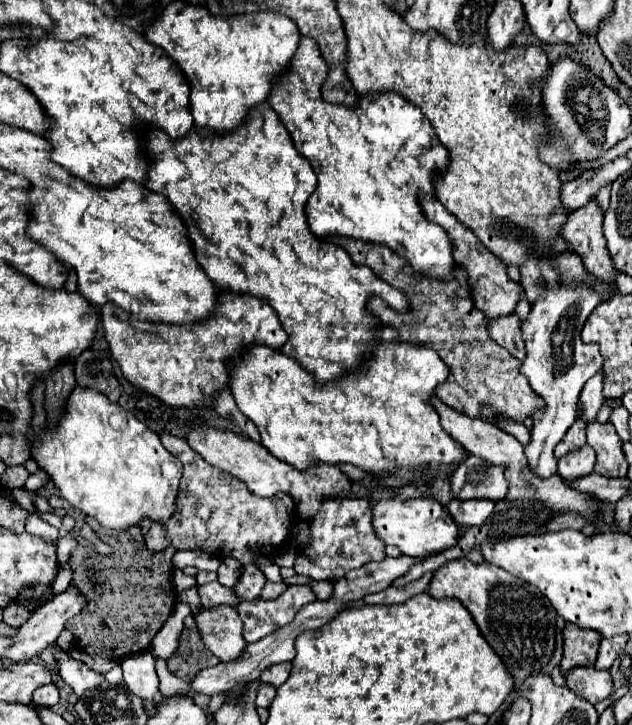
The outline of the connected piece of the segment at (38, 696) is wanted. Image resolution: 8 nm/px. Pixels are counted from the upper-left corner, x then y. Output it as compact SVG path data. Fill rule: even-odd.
M47 684L47 686L41 686L33 692L33 702L39 704L39 706L55 706L59 702L59 690L55 684Z

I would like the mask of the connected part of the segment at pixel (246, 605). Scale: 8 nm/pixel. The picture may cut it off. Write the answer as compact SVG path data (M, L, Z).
M309 584L301 586L289 586L279 598L264 600L261 597L253 602L241 602L237 606L237 612L245 626L245 640L257 642L263 636L275 632L277 628L283 628L289 624L295 614L305 606L315 602L315 594Z

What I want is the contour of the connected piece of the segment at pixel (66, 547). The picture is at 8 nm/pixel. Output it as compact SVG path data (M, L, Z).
M69 534L63 538L58 539L58 543L57 543L58 570L60 570L62 568L62 564L67 562L71 552L75 549L77 544L78 544L77 540Z

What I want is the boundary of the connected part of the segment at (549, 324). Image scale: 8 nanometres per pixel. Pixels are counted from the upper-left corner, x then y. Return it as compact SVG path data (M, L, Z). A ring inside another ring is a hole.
M557 280L557 284L557 292L553 292L553 288L543 288L541 296L531 304L531 312L521 322L527 350L521 372L527 376L533 392L545 402L545 408L533 414L531 442L525 446L529 470L541 478L549 478L557 472L553 450L577 418L577 400L585 382L603 366L597 344L585 344L581 340L581 328L595 306L601 304L601 296L597 296L593 288L565 288L561 280Z

